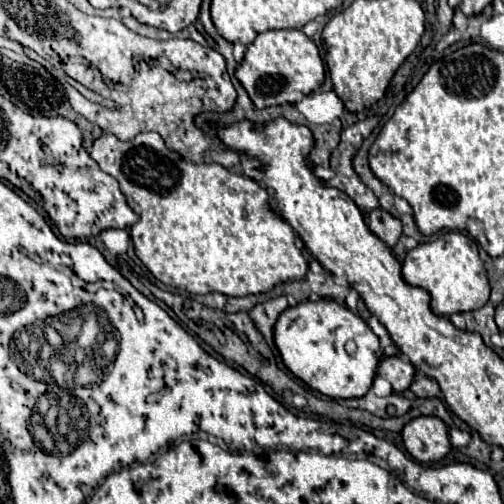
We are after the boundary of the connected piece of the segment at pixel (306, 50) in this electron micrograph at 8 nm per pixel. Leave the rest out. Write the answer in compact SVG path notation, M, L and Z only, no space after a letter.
M278 29L260 33L254 43L248 45L244 61L236 69L238 81L248 91L252 103L258 109L282 105L282 103L298 103L308 93L316 91L324 83L324 61L318 53L318 47L312 39L308 39L298 29Z

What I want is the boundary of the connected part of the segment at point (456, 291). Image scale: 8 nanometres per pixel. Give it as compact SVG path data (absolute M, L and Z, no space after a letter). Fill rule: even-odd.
M460 231L442 233L438 239L420 243L416 249L408 251L402 263L402 277L408 285L422 287L432 297L432 311L436 315L452 315L480 309L488 303L490 285L484 265L478 257L478 245L472 237Z

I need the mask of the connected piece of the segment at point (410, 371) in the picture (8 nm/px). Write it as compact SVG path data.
M386 357L380 361L378 375L388 379L396 393L402 393L412 385L412 377L416 377L416 367L402 357Z

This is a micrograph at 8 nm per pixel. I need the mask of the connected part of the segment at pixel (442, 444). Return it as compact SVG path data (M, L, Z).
M416 417L404 425L402 439L406 451L420 463L440 461L450 451L448 427L438 417Z

